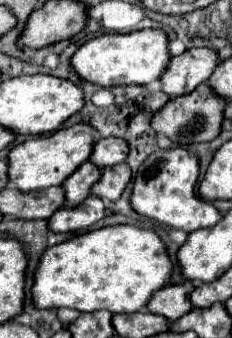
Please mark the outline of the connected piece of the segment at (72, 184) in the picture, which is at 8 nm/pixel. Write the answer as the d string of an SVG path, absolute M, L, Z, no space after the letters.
M84 162L62 184L62 188L66 190L66 206L70 206L70 208L78 206L86 196L90 196L90 188L98 180L100 180L100 168L98 166L92 166L90 162Z

